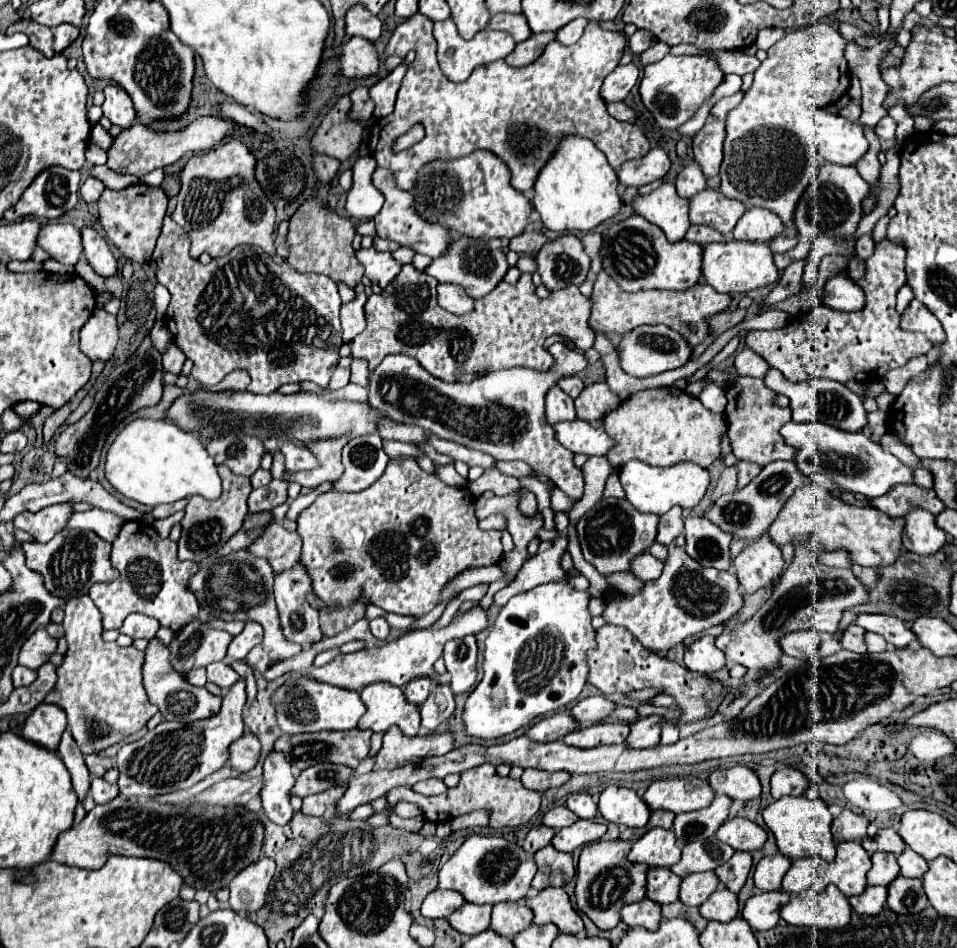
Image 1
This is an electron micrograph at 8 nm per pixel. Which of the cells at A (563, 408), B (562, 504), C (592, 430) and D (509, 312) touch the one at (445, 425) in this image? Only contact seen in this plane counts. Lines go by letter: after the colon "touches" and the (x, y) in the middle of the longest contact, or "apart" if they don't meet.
A: touches (545, 407)
B: touches (556, 485)
C: touches (558, 442)
D: touches (463, 380)

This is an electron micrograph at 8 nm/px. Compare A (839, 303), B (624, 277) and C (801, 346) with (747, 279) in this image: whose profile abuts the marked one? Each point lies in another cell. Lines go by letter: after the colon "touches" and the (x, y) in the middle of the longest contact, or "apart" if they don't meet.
A: apart
B: touches (701, 263)
C: apart

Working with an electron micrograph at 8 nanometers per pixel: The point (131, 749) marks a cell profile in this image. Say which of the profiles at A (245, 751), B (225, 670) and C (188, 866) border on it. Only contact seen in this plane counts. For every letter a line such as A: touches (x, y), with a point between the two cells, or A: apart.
A: touches (229, 747)
B: touches (233, 683)
C: touches (134, 798)

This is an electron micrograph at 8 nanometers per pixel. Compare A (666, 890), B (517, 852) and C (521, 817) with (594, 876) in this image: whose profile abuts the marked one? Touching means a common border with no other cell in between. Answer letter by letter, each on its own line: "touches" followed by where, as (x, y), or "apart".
A: touches (645, 881)
B: apart
C: apart

